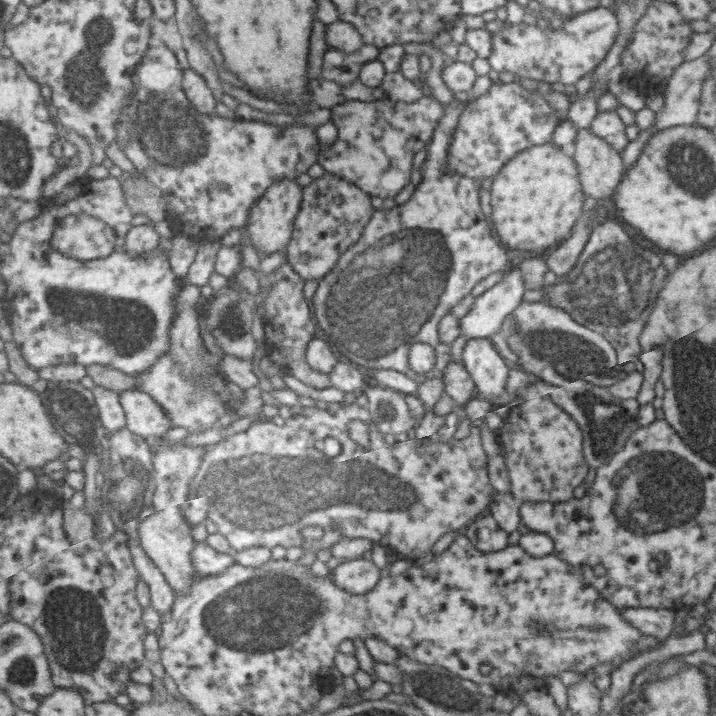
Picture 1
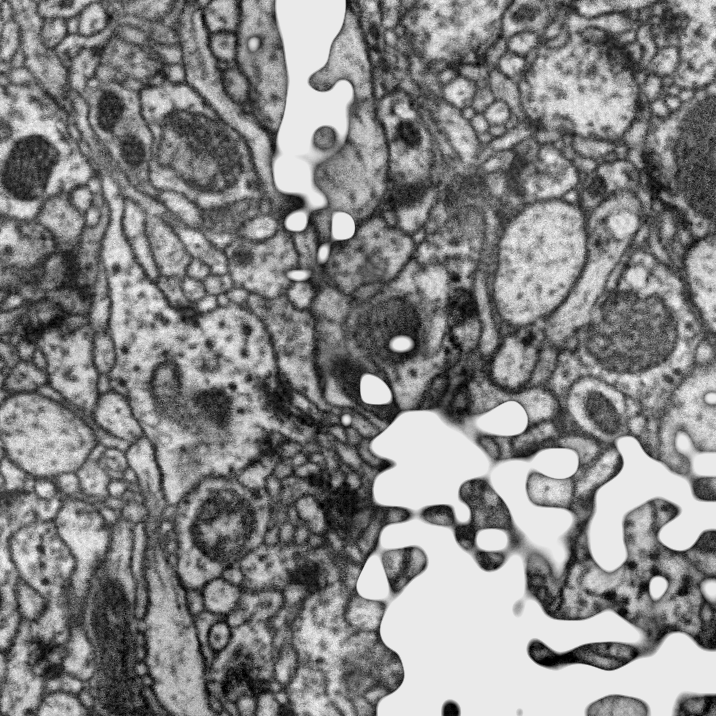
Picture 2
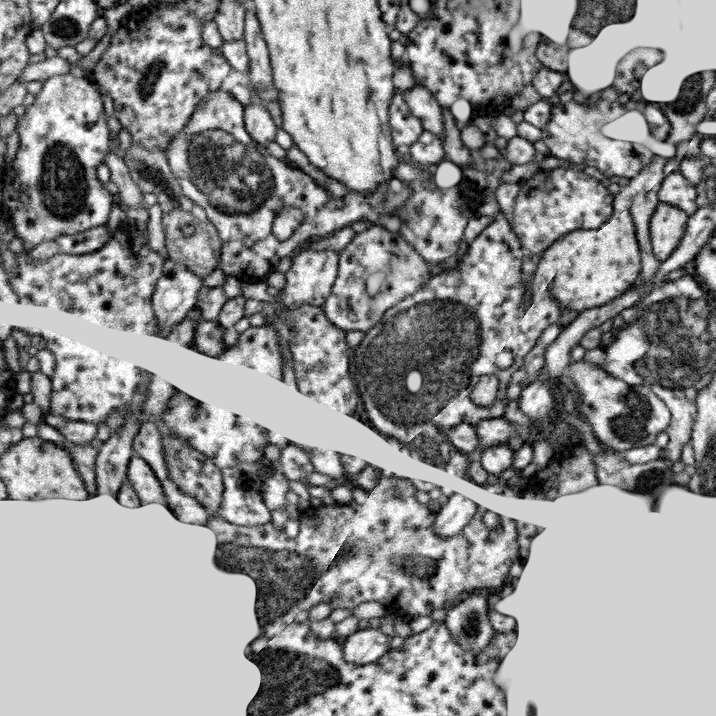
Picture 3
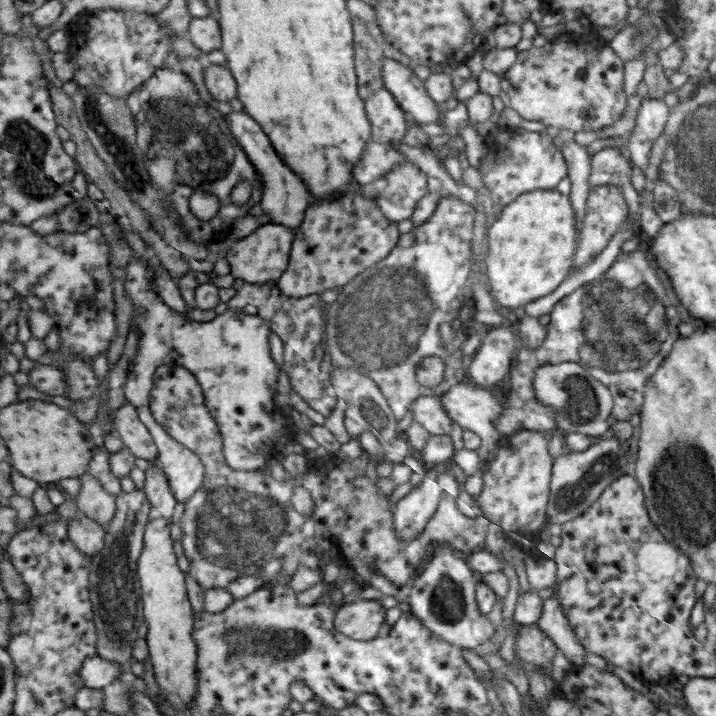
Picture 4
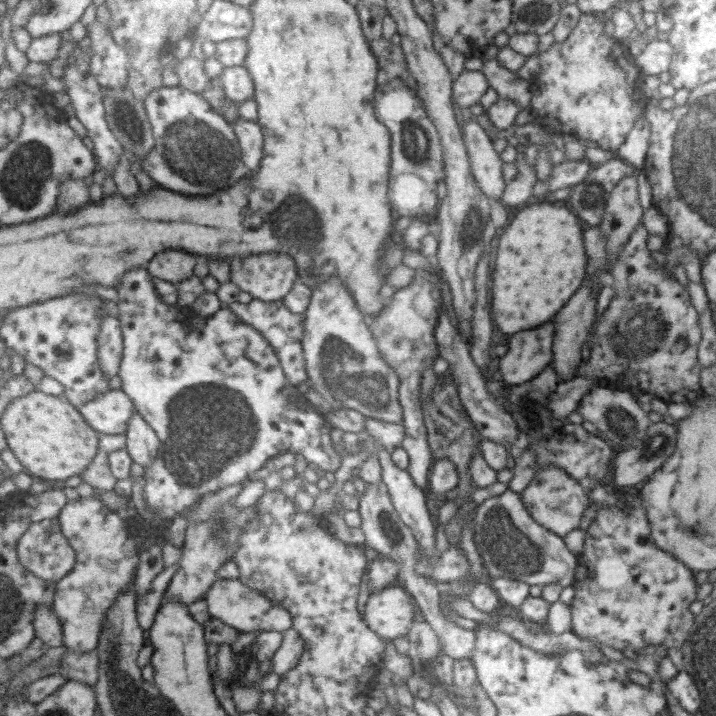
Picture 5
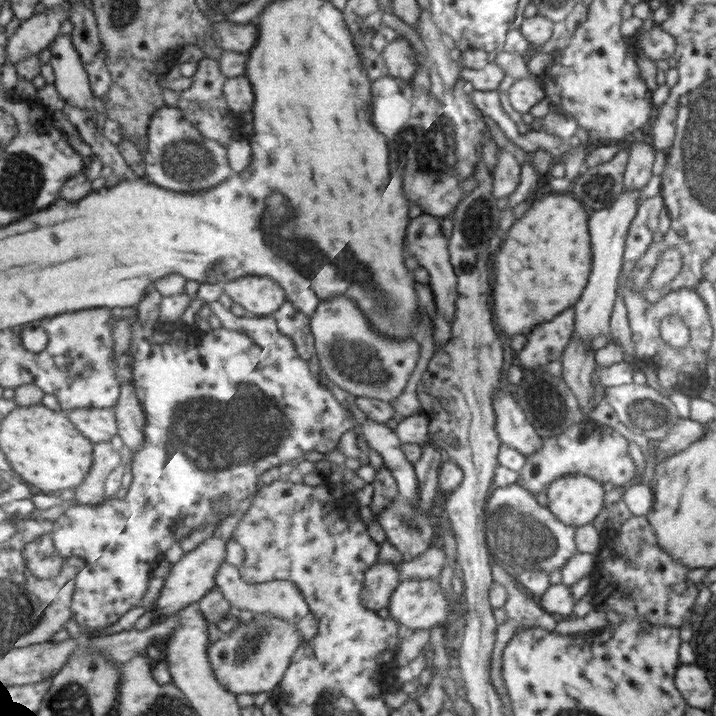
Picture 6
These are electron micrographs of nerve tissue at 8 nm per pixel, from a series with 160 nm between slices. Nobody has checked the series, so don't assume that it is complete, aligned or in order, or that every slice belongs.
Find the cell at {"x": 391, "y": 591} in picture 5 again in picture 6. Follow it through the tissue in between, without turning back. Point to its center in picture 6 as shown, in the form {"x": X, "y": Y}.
{"x": 421, "y": 605}

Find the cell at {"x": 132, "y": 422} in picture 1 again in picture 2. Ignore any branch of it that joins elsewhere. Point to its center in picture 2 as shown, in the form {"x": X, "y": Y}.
{"x": 113, "y": 414}

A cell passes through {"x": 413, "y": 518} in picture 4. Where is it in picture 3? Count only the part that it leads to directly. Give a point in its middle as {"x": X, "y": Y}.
{"x": 459, "y": 511}

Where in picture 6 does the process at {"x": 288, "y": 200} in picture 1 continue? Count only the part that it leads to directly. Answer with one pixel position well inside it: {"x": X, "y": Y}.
{"x": 261, "y": 295}

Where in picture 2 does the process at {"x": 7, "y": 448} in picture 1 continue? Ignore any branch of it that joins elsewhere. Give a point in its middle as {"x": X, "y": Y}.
{"x": 46, "y": 439}

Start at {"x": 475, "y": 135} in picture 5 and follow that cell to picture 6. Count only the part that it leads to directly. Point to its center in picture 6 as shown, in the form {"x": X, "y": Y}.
{"x": 507, "y": 176}

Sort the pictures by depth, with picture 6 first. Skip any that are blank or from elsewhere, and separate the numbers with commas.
6, 5, 2, 4, 3, 1

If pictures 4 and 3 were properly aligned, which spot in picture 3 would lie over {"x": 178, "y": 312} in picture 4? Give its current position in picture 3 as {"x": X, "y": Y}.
{"x": 198, "y": 329}

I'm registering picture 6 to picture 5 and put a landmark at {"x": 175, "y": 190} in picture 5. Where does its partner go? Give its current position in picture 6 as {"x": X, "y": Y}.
{"x": 167, "y": 199}

